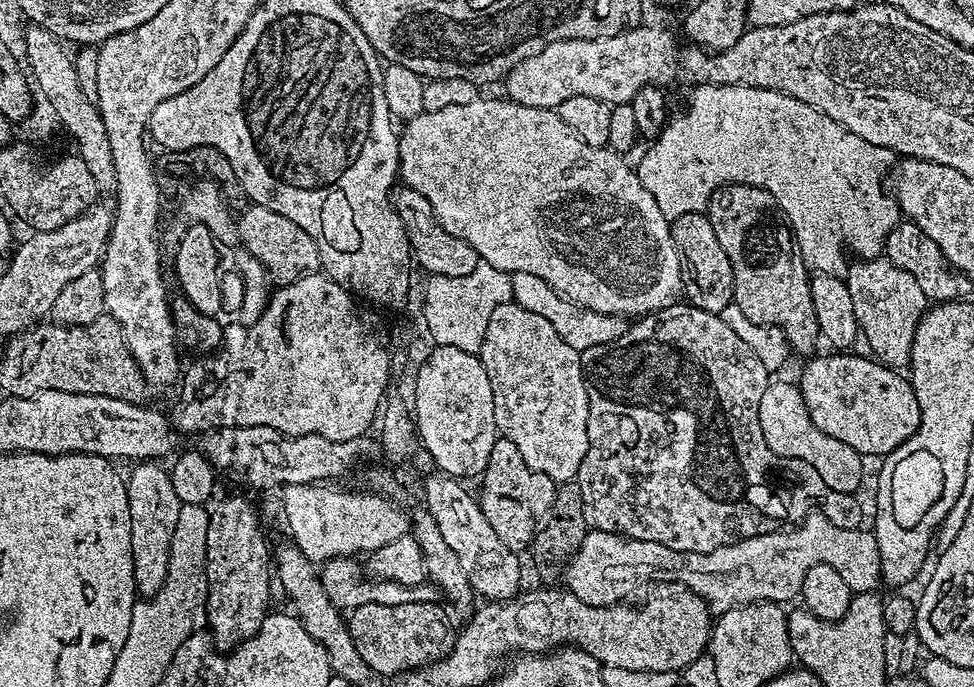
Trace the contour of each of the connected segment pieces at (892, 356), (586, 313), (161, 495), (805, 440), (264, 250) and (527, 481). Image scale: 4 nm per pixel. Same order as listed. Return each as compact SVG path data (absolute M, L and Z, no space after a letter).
M886 258L860 260L847 269L846 283L854 302L854 318L859 335L870 342L872 356L889 368L903 369L911 361L914 330L930 307L926 294L918 282Z
M514 272L511 273L511 277L514 303L526 310L534 310L534 314L546 318L546 322L550 322L550 326L554 326L554 330L558 330L562 342L574 346L576 352L590 350L590 346L602 346L602 342L612 342L614 338L618 338L626 330L625 317L598 314L594 310L578 306L564 296L559 296L550 285L542 282L542 278L538 278L538 274Z
M140 462L132 473L127 473L128 501L130 502L130 550L134 558L134 582L136 591L141 597L150 598L166 582L168 563L170 562L170 546L174 538L174 530L178 522L181 502L178 494L174 494L172 477L167 467L159 468L156 462Z
M776 379L769 382L758 409L758 417L766 445L770 450L774 450L774 454L806 462L812 467L813 472L821 476L827 491L849 493L857 491L856 487L864 480L865 457L850 446L846 446L846 442L838 442L838 438L830 438L814 426L806 410L806 402L795 383L787 384L784 380Z
M249 203L239 216L239 243L244 243L241 244L243 251L254 254L256 259L262 258L260 265L264 267L273 285L283 286L290 282L298 282L298 278L315 276L321 271L318 246L314 246L314 238L310 238L310 234L306 234L306 230L302 230L298 222L290 222L290 218L254 203Z
M497 438L494 450L490 450L490 462L486 462L486 470L480 482L478 499L482 514L486 514L486 522L490 522L494 534L502 538L502 542L510 551L523 553L523 548L525 551L531 545L536 529L547 517L554 502L558 487L556 481L546 478L546 474L538 474L538 470L530 470L514 442Z

